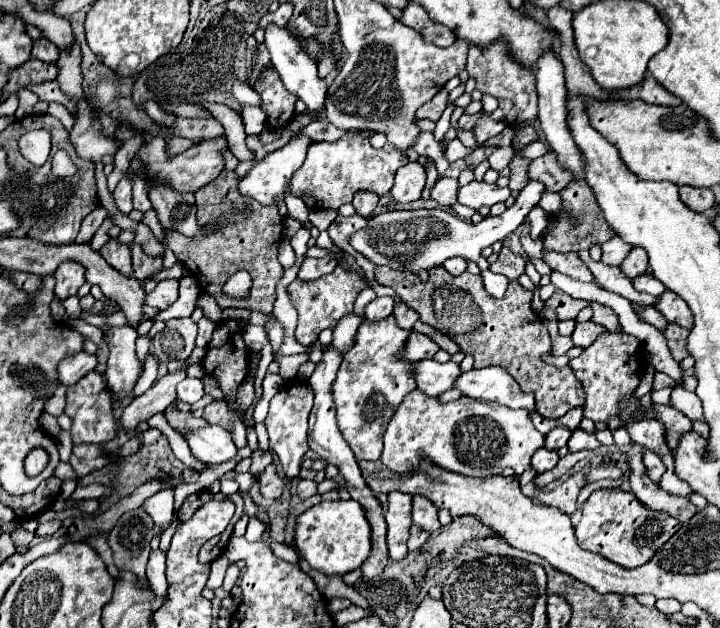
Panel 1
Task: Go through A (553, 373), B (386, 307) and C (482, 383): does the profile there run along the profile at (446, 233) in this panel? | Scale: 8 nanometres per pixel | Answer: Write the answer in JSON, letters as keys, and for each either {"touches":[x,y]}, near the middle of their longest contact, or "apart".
{"A":{"touches":[410,271]},"B":"apart","C":"apart"}

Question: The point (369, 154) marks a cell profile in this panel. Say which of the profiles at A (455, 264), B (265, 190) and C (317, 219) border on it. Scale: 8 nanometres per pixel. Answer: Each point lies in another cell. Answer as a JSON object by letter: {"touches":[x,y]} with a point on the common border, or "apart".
{"A":"apart","B":{"touches":[302,162]},"C":{"touches":[324,209]}}

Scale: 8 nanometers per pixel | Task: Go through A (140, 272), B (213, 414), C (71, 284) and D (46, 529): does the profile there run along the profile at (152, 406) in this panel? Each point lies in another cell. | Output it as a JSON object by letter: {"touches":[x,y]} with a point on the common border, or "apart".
{"A":"apart","B":"apart","C":"apart","D":"apart"}

